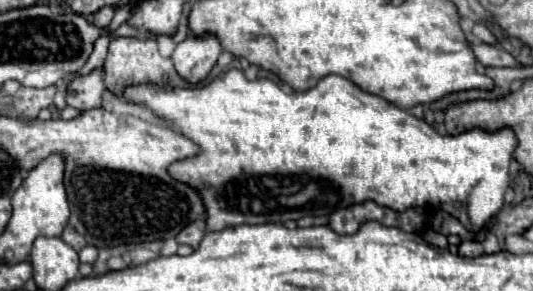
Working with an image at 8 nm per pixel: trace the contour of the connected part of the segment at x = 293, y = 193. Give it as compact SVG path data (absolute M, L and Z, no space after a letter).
M229 70L225 72L221 78L215 78L211 84L207 86L195 86L195 88L175 88L175 90L165 90L159 86L137 86L137 88L127 88L125 96L135 102L135 104L143 104L147 108L151 108L161 120L167 120L169 124L177 126L187 138L191 138L195 144L201 146L201 152L193 158L175 162L169 168L169 174L179 180L185 182L193 188L197 188L203 196L203 202L207 206L207 232L217 232L217 230L225 230L231 226L239 226L239 224L281 224L287 220L299 220L305 214L309 216L329 216L335 210L339 210L339 206L353 206L355 202L375 202L379 206L387 206L391 210L403 212L407 208L413 206L425 206L425 204L435 204L441 210L449 212L451 216L455 216L467 230L471 232L479 232L485 222L489 218L493 218L499 208L503 206L503 198L505 192L511 186L511 174L509 174L509 164L513 162L513 152L517 148L517 136L511 128L501 128L495 132L487 132L483 128L473 128L473 130L465 130L457 136L441 136L433 126L429 126L425 120L415 118L413 114L409 114L407 110L379 98L367 92L361 92L355 84L351 84L347 78L343 76L325 76L323 80L317 82L315 88L307 90L307 92L297 92L269 78L259 78L259 80L245 80L241 70Z

